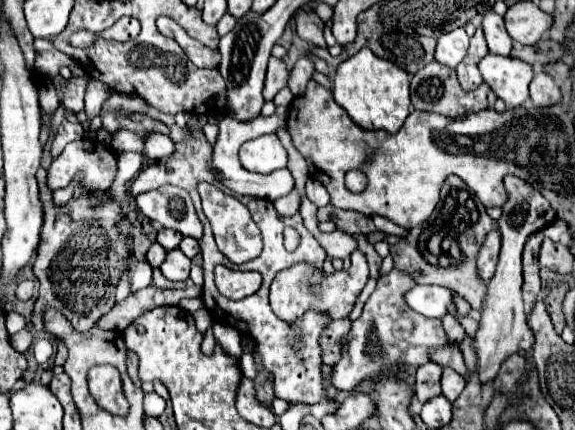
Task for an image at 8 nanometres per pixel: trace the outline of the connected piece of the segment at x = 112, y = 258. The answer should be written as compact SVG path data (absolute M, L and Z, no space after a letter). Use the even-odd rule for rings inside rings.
M46 170L36 174L40 200L44 208L44 224L40 232L40 244L34 260L34 276L40 282L40 296L34 304L32 324L36 330L44 330L44 312L46 308L56 308L78 328L78 332L90 330L106 312L114 306L116 284L122 276L126 262L126 238L118 232L116 222L120 220L120 206L104 202L102 206L88 206L88 196L82 194L66 206L54 206L52 192L46 186ZM82 202L82 210L78 206ZM78 216L78 218L72 218Z

